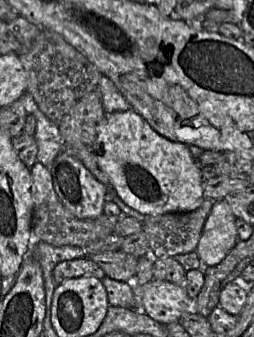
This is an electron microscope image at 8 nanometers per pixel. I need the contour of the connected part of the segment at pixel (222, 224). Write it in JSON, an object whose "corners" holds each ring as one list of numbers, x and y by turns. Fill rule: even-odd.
{"corners":[[225,199,214,201,196,249,201,262,209,267,219,264,234,248,238,240,236,217,229,204]]}

